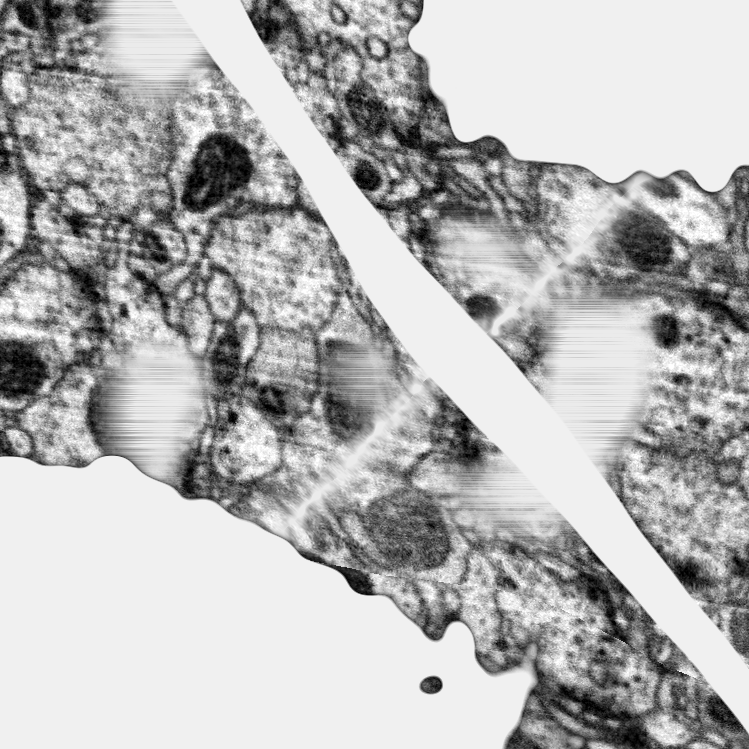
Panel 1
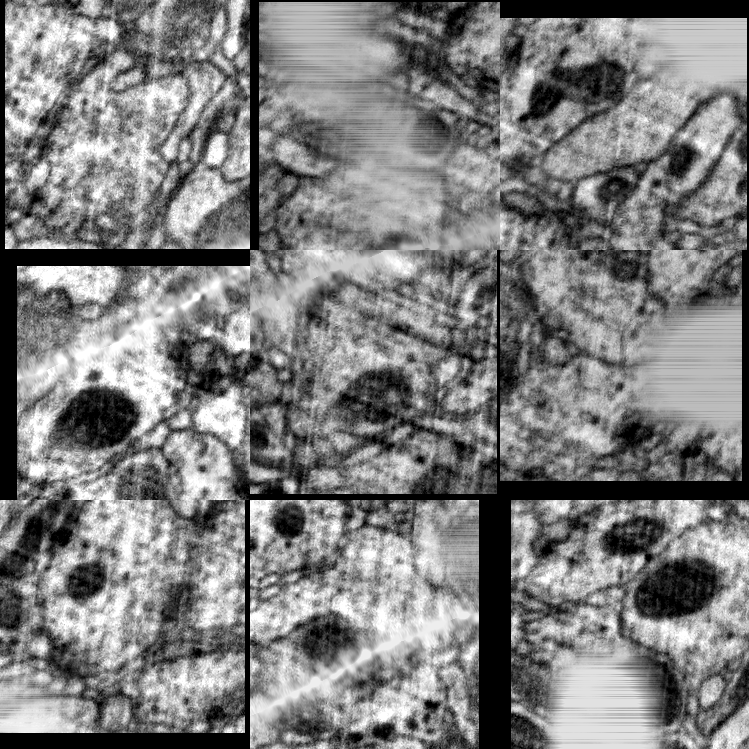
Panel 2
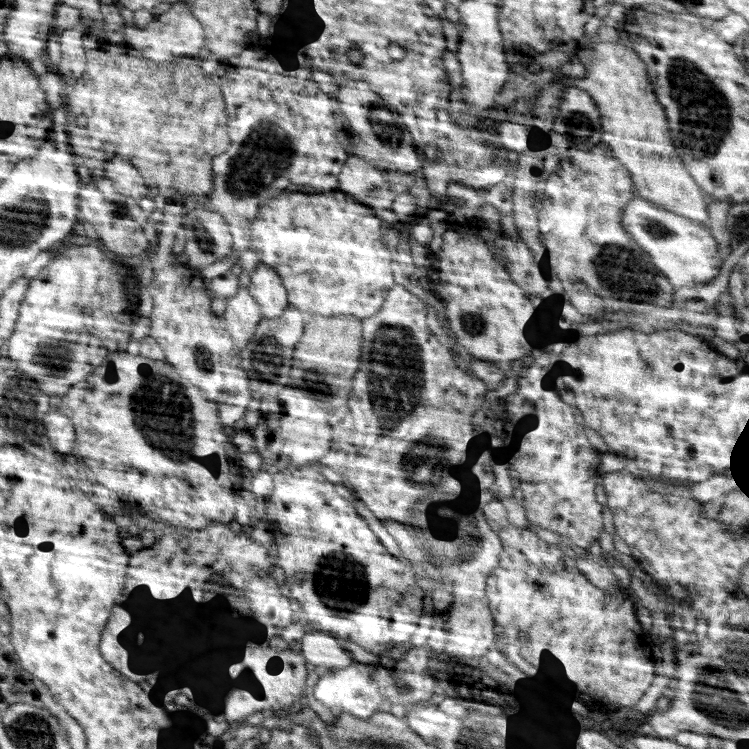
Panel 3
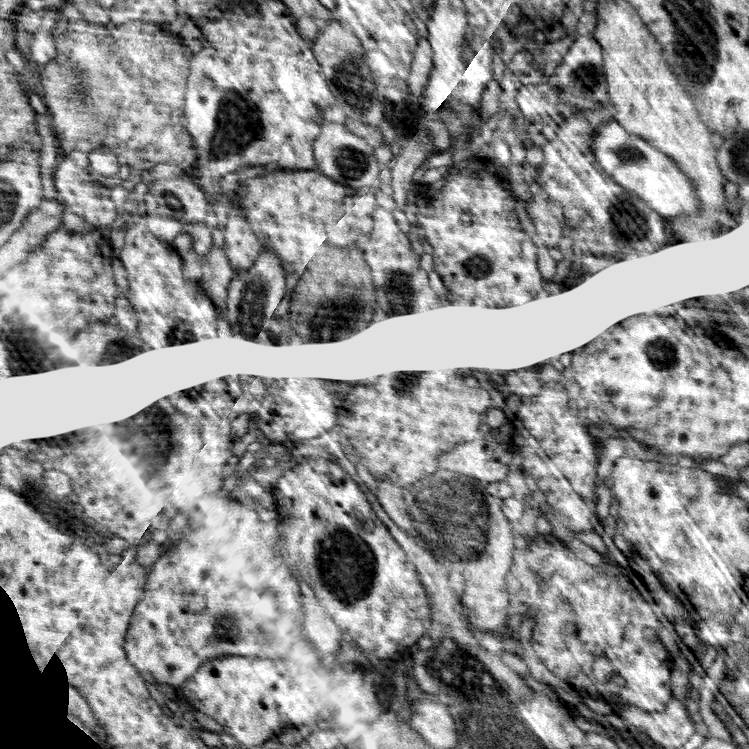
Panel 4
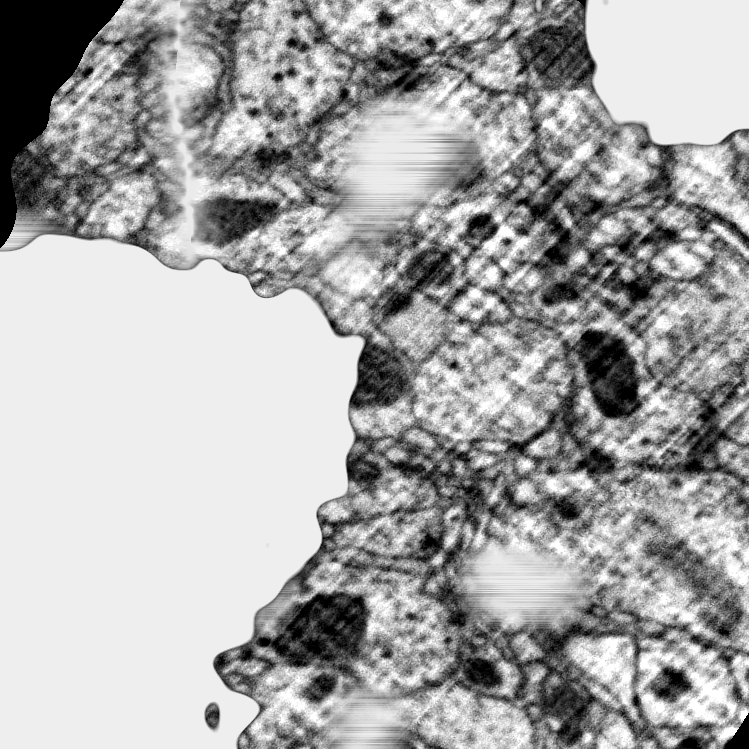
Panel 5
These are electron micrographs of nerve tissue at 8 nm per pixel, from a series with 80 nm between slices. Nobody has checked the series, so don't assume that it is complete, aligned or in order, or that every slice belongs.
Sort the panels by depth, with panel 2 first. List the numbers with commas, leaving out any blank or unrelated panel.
2, 4, 1, 3, 5

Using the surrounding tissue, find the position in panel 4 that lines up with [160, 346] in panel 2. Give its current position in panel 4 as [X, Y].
[412, 635]

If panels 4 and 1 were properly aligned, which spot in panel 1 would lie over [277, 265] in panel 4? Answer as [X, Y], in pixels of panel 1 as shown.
[257, 303]

